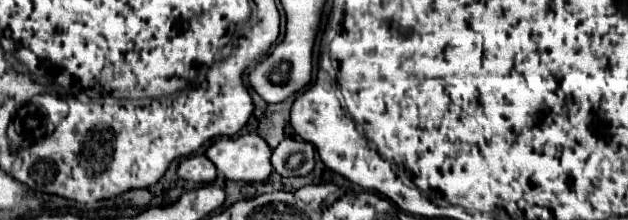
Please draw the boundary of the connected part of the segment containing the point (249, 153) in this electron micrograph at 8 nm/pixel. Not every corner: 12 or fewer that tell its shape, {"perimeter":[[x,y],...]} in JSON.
{"perimeter":[[258,133],[218,139],[204,155],[226,179],[266,181],[272,151]]}

